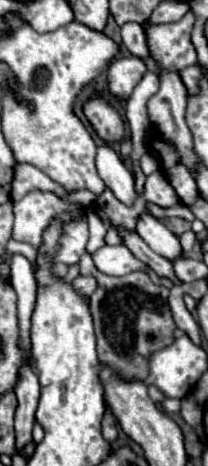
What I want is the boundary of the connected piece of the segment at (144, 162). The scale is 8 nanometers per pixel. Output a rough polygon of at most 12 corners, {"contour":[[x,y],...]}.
{"contour":[[150,153],[140,159],[142,173],[148,177],[158,171],[158,161]]}

